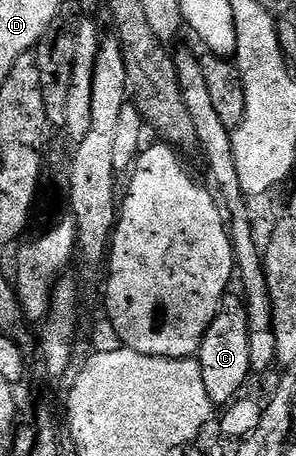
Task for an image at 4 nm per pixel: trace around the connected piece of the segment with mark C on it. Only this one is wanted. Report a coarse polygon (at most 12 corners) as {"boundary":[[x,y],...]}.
{"boundary":[[227,294],[196,356],[215,405],[252,375],[245,302]]}

